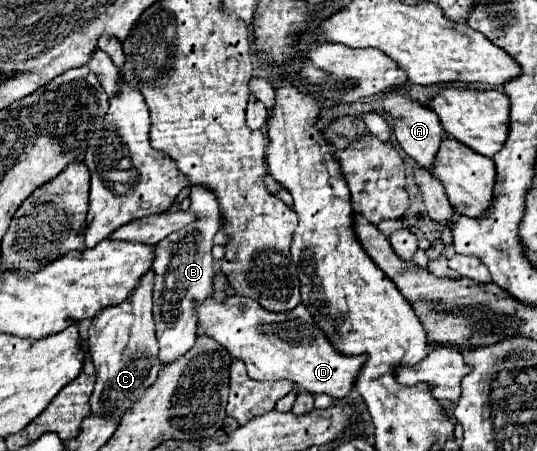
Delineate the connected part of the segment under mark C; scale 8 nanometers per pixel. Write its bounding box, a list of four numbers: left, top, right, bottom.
[88,269,162,419]

